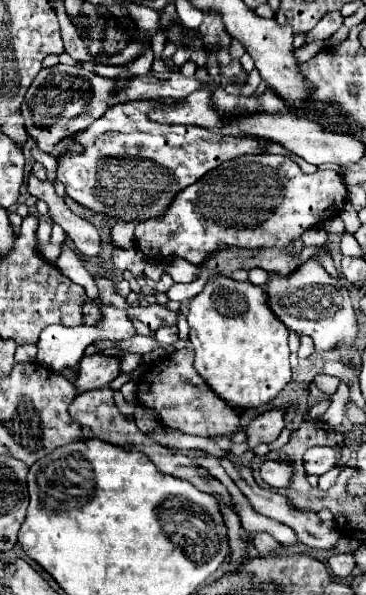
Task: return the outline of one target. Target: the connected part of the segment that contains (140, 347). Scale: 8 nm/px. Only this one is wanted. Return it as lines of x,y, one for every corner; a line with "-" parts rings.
133,336
125,342
117,342
117,348
121,352
133,352
133,354
145,354
153,348
157,348
157,340
155,338
145,338
145,336

